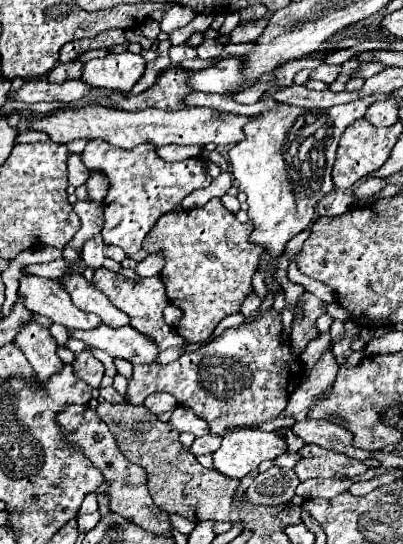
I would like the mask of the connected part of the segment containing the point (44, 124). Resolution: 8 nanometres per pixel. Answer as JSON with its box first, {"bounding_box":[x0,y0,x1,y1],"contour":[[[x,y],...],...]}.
{"bounding_box":[30,106,252,148],"contour":[[[84,106],[84,108],[68,108],[60,110],[52,116],[34,120],[30,130],[40,130],[50,136],[52,142],[66,144],[76,138],[102,138],[118,148],[132,148],[138,144],[198,144],[206,146],[210,142],[218,146],[236,146],[236,142],[244,140],[244,126],[252,120],[252,116],[240,116],[232,112],[220,112],[214,108],[186,108],[178,112],[164,112],[164,110],[140,110],[140,112],[122,112],[104,106]]]}

